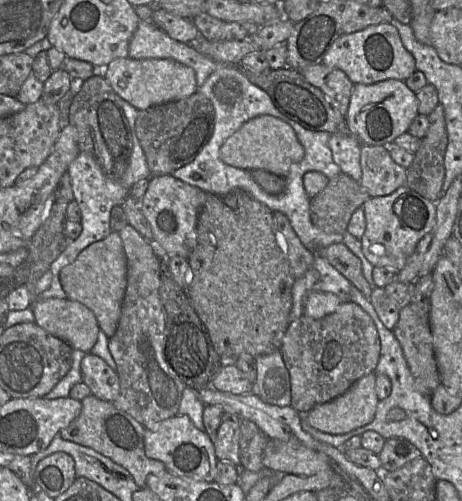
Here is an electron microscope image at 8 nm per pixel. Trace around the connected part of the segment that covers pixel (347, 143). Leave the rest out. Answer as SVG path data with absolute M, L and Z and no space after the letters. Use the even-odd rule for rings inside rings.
M331 134L328 140L333 161L341 173L359 182L362 176L360 152L362 143L354 135Z

